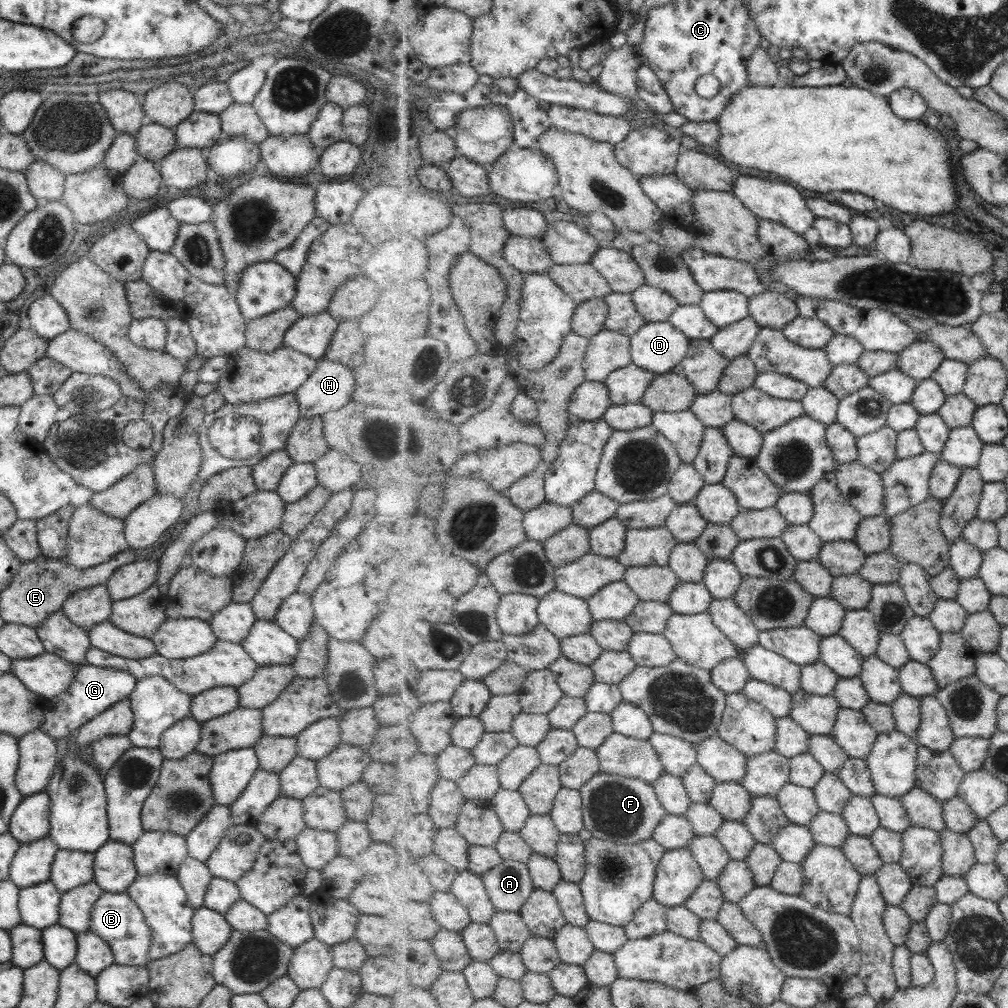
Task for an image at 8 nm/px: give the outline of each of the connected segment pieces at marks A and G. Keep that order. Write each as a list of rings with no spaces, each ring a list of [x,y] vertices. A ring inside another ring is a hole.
[[[504,860],[482,875],[482,879],[496,911],[520,913],[537,889],[528,863],[519,860]]]
[[[89,664],[78,665],[71,684],[57,696],[45,699],[43,718],[38,729],[52,739],[65,738],[75,733],[75,730],[88,720],[110,708],[112,704],[128,698],[134,686],[133,676],[119,668],[99,668]]]

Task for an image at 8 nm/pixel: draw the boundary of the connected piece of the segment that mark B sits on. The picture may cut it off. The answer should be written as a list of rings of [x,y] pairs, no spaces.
[[[102,891],[93,903],[90,912],[88,930],[103,940],[111,950],[114,963],[121,966],[145,966],[151,932],[145,925],[144,918],[137,905],[130,900],[127,893],[109,893]]]

